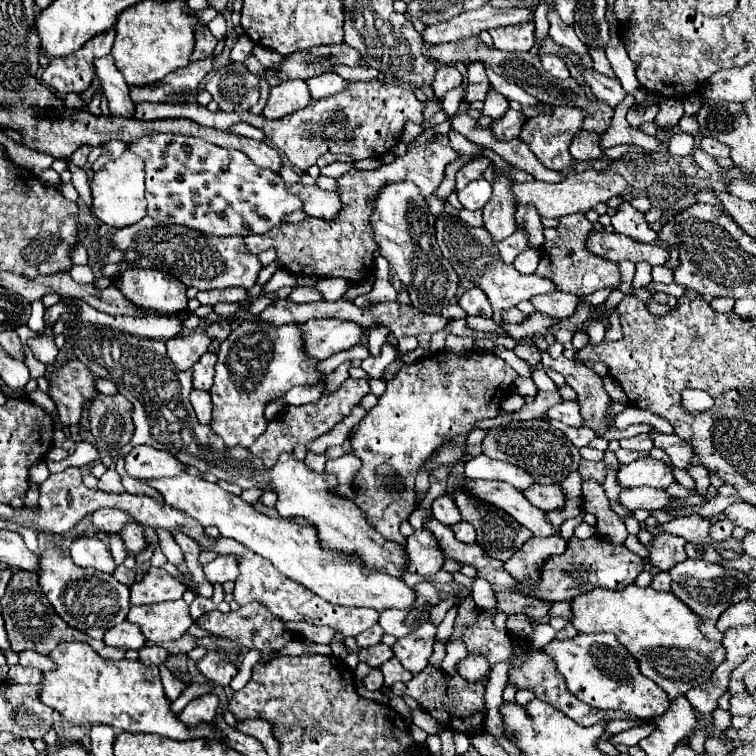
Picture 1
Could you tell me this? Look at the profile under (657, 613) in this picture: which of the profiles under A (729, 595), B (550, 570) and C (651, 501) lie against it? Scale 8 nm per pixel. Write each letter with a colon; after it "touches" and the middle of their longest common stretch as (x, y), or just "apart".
A: touches (697, 617)
B: touches (604, 588)
C: apart

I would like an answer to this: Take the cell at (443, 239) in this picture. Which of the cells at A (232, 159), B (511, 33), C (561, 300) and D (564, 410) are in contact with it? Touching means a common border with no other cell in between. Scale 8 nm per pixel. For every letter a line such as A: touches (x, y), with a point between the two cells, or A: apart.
A: apart
B: apart
C: touches (542, 293)
D: apart

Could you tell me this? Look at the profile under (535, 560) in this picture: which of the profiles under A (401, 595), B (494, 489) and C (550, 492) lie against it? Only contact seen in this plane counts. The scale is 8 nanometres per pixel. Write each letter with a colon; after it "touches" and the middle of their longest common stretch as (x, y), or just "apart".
A: apart
B: touches (545, 537)
C: apart

